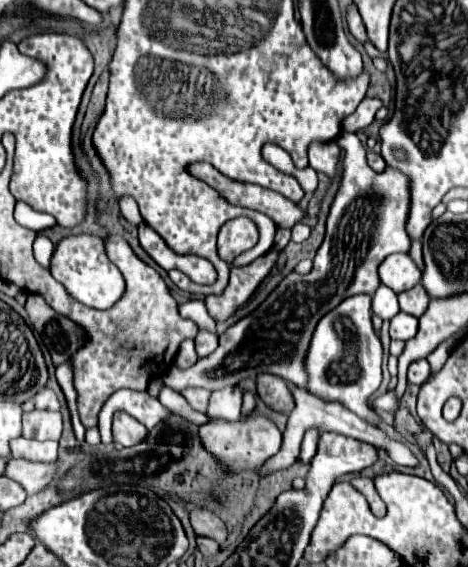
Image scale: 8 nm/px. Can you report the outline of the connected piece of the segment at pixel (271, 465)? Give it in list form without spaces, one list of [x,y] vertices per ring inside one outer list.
[[[289,385],[289,387],[291,387],[291,393],[293,393],[293,397],[295,397],[295,409],[289,413],[289,421],[287,421],[287,427],[285,427],[285,431],[283,431],[283,445],[281,445],[279,453],[273,455],[273,457],[269,457],[269,459],[261,465],[259,477],[265,477],[265,475],[269,475],[269,473],[273,473],[273,471],[287,469],[289,465],[293,465],[293,463],[299,459],[301,439],[303,439],[303,435],[305,435],[305,431],[307,431],[309,427],[319,427],[321,431],[341,433],[341,435],[345,435],[345,437],[353,437],[353,439],[363,441],[363,443],[369,443],[369,445],[373,445],[373,447],[383,447],[383,449],[389,451],[389,457],[391,457],[397,465],[403,465],[403,467],[417,467],[415,455],[413,455],[403,443],[391,441],[381,429],[377,429],[377,427],[369,425],[367,421],[359,419],[357,415],[353,415],[353,411],[349,411],[349,409],[343,407],[341,403],[327,403],[327,401],[323,401],[323,399],[319,399],[319,397],[315,397],[315,395],[307,393],[307,391],[303,391],[303,389],[297,389],[295,385]]]

